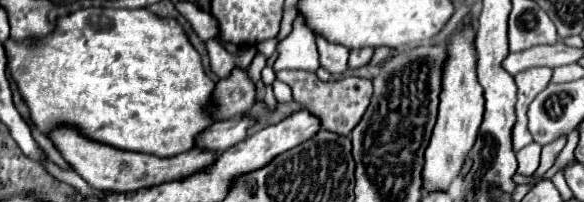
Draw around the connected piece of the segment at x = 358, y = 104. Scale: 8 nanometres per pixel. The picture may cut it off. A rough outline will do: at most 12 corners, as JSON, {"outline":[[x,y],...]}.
{"outline":[[303,70],[277,80],[321,128],[349,136],[363,118],[367,78],[321,82]]}

